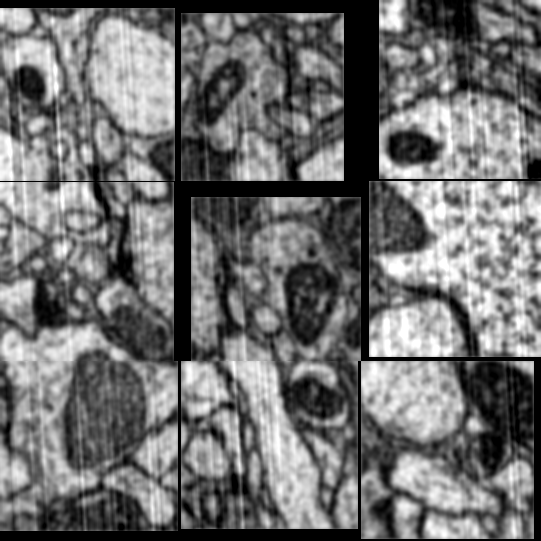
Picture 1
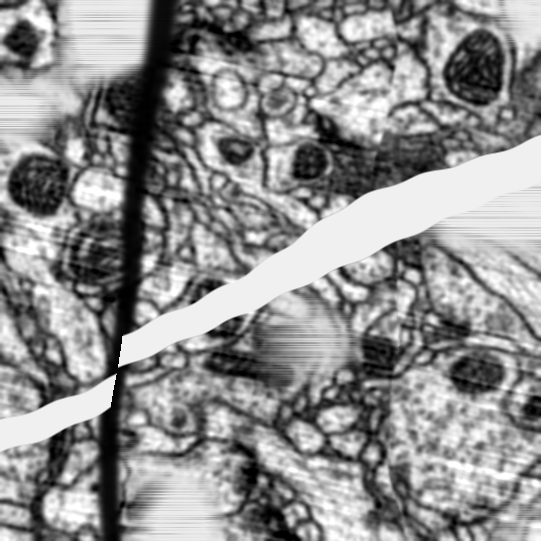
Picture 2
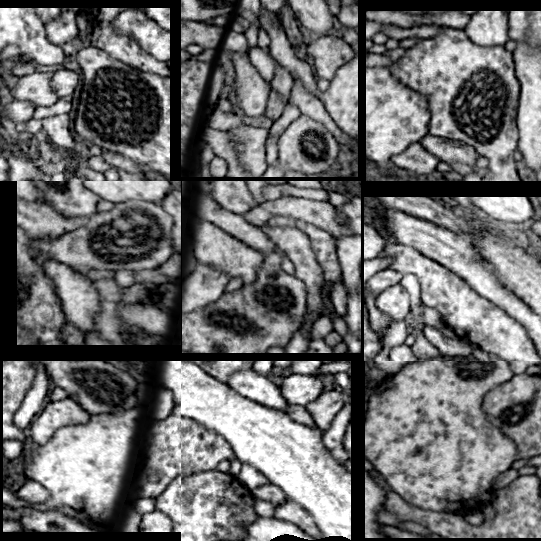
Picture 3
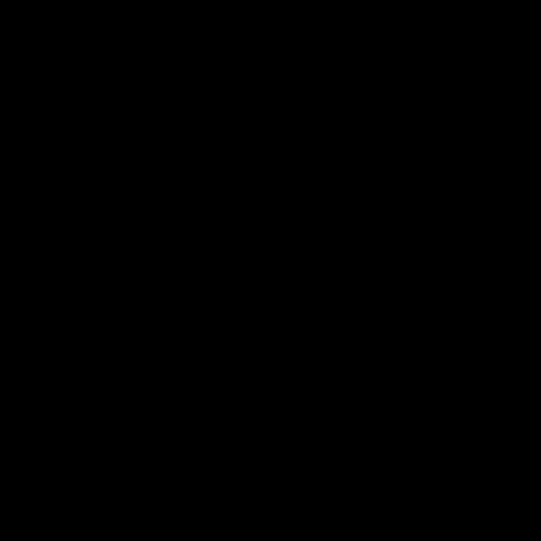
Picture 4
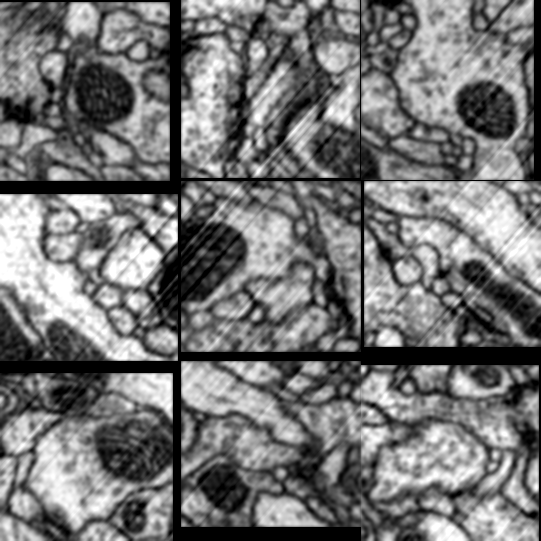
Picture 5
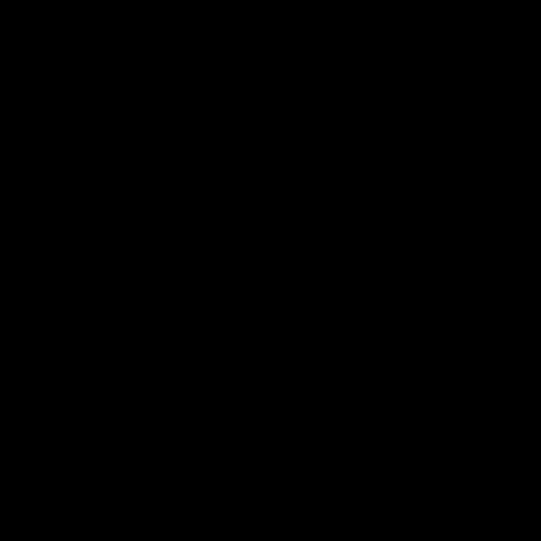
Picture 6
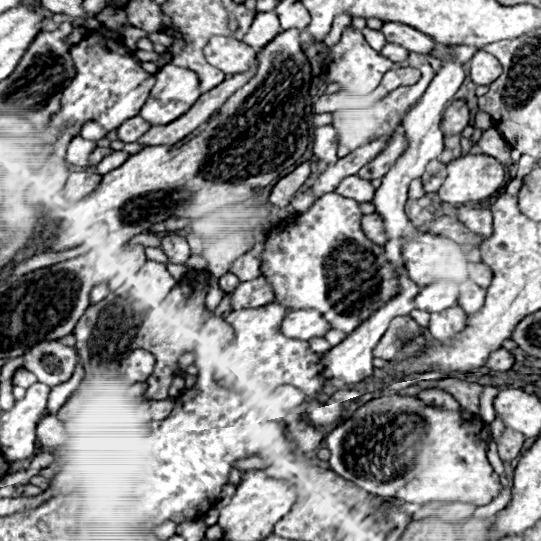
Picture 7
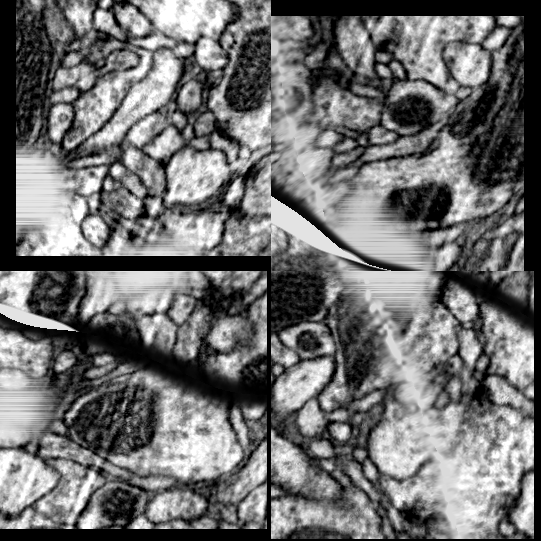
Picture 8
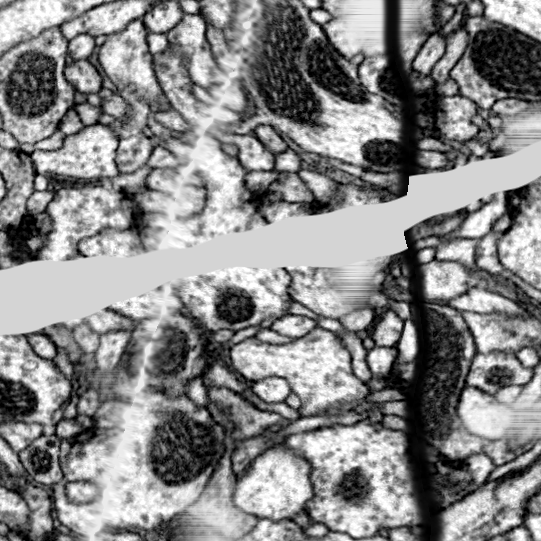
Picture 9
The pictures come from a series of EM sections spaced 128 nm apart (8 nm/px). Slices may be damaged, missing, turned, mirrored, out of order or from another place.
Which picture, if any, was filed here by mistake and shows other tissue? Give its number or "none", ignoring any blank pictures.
1

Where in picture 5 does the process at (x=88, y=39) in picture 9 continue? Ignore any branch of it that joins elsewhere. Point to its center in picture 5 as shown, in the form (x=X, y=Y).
(x=54, y=67)

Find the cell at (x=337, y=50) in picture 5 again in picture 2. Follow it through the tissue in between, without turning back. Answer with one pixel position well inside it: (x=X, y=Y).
(x=336, y=71)

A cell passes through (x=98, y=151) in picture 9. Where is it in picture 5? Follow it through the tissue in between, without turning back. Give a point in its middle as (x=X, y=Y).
(x=92, y=204)

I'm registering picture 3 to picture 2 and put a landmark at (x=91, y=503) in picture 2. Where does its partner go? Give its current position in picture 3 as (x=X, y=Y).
(x=84, y=472)

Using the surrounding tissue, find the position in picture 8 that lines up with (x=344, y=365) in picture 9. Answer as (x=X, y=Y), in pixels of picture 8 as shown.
(x=496, y=341)

